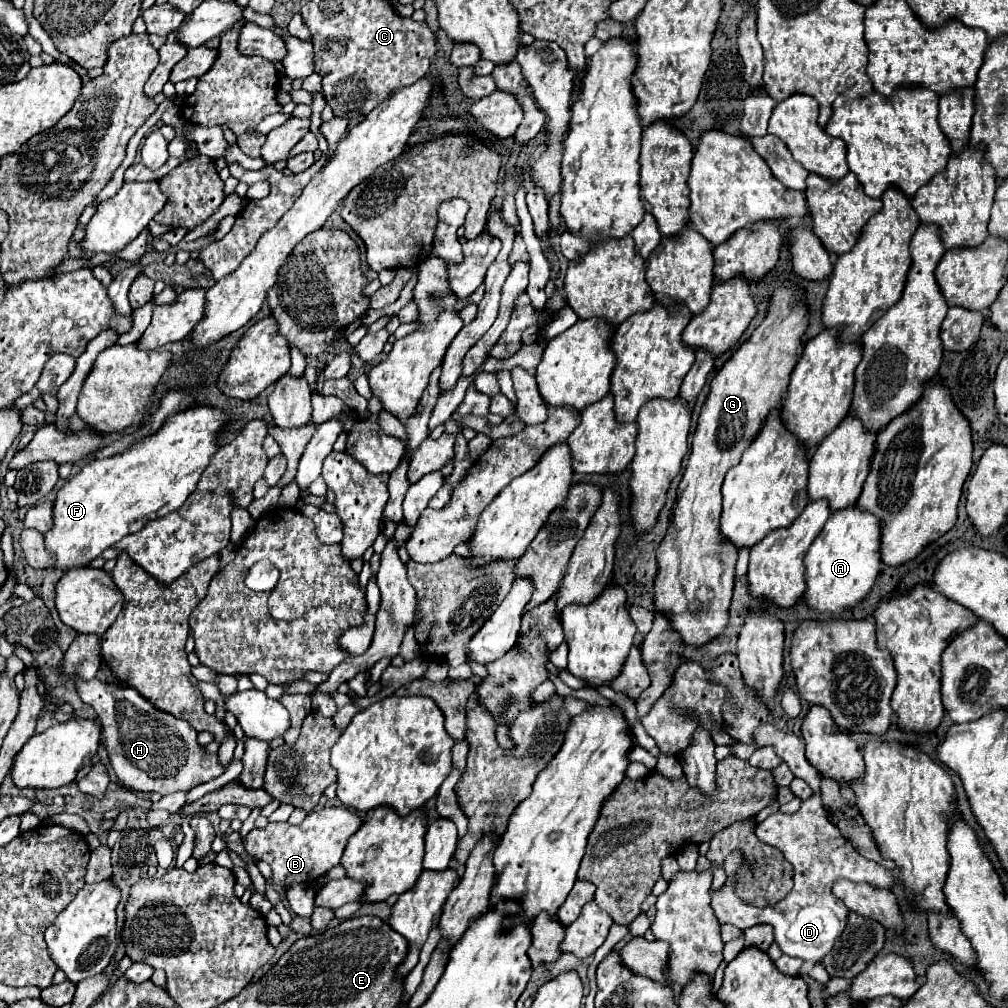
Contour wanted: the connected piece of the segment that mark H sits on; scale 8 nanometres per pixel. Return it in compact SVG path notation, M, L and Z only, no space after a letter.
M99 679L75 681L75 685L81 699L97 711L111 767L117 781L125 787L169 795L173 791L189 791L191 787L211 781L225 771L217 763L217 755L201 751L197 745L197 733L189 723L157 709L137 689L127 685L111 685Z

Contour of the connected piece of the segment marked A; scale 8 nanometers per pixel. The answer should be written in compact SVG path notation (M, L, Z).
M857 505L833 511L813 541L805 557L805 567L807 603L829 617L841 617L845 609L865 599L883 567L879 519L869 511L861 511Z

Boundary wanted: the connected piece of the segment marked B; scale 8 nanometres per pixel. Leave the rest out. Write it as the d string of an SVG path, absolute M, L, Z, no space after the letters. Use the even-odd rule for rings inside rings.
M323 807L319 811L311 811L301 825L269 823L263 829L253 829L243 837L243 847L253 859L267 861L271 865L271 879L275 885L289 889L293 885L313 883L339 865L349 837L359 827L361 819L355 811L347 807Z

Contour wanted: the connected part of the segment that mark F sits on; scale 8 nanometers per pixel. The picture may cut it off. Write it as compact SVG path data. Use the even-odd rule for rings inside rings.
M185 409L169 417L155 435L137 441L131 449L127 449L127 453L107 459L93 459L75 477L67 479L67 483L57 491L53 505L53 527L43 535L45 549L55 559L53 569L69 571L73 567L87 567L93 559L101 557L105 549L121 541L125 535L141 531L147 521L179 509L191 495L191 491L195 491L199 475L207 467L211 455L219 449L217 431L225 421L227 417L219 409Z

